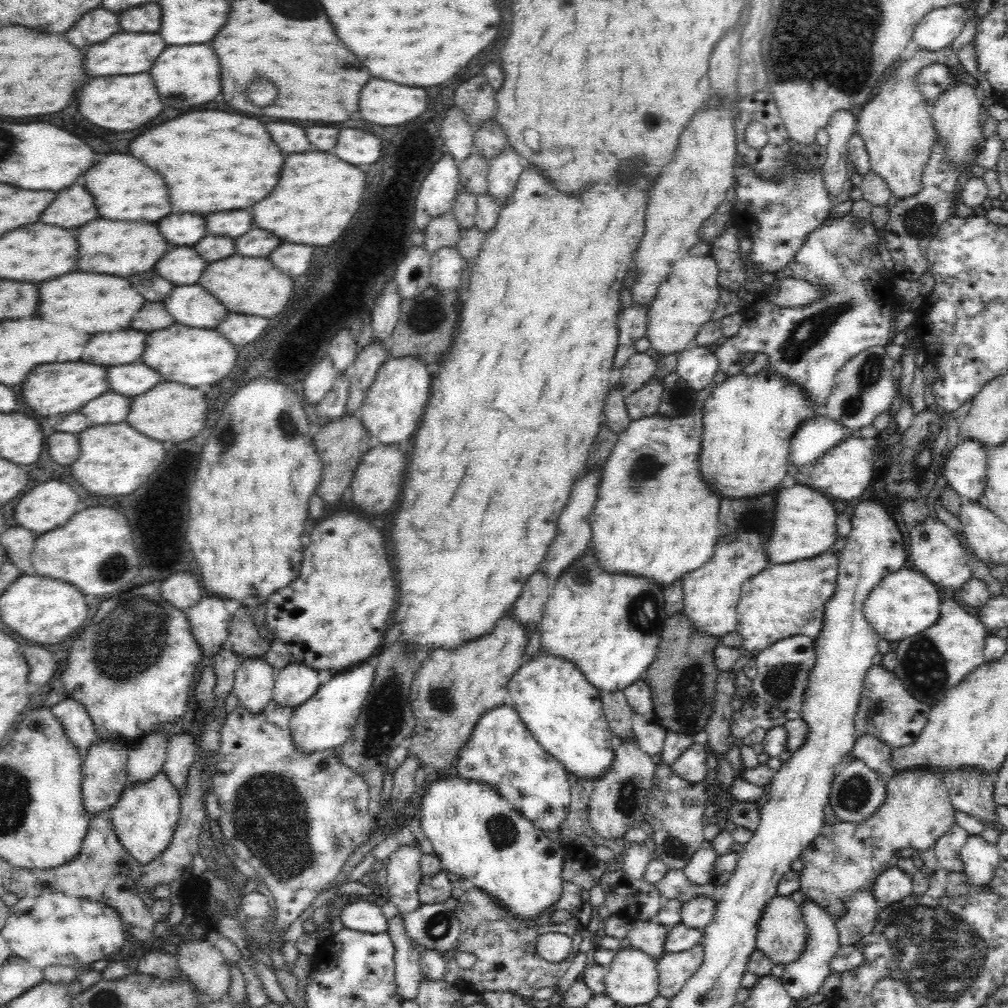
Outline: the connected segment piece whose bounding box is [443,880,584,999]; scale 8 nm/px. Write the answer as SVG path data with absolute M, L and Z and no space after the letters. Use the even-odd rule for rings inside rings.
M562 881L561 893L557 901L549 906L549 911L566 910L571 916L564 926L549 921L549 915L540 914L529 919L520 919L510 913L504 904L498 903L496 897L490 893L468 886L466 892L457 898L454 912L460 921L460 934L455 947L443 952L446 970L443 981L452 984L458 991L466 994L482 996L488 988L490 990L508 990L516 992L524 999L531 999L537 990L545 988L558 988L558 982L564 977L571 965L572 959L579 953L581 937L580 931L584 926L576 914L583 905L580 892L583 888L574 882ZM564 931L571 938L572 948L566 960L560 963L548 963L537 953L535 944L537 936L547 932ZM456 952L471 952L477 959L475 967L470 970L460 969L455 963Z

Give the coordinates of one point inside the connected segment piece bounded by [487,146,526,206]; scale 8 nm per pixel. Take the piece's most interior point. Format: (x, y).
(504, 169)

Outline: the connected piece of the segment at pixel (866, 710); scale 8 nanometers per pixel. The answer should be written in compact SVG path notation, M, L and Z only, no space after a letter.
M873 665L866 673L863 682L863 690L856 712L856 738L861 734L870 734L882 739L882 741L890 743L892 748L910 745L918 740L922 727L928 722L931 708L910 694L906 689L906 685L897 677L895 671L886 669L884 665Z

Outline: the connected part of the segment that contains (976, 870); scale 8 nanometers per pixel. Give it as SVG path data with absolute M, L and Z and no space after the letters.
M983 834L969 835L961 850L964 871L968 873L968 883L979 887L987 883L1002 858L994 841Z

